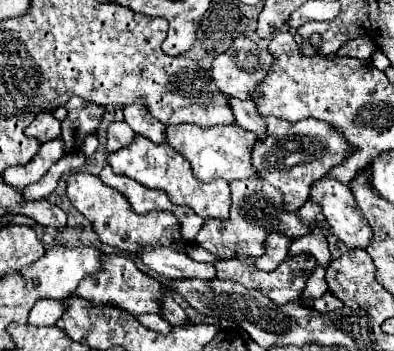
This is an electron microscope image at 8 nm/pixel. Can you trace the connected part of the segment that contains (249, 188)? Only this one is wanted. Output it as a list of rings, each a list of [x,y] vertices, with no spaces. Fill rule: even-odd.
[[[248,178],[248,180],[236,180],[230,184],[232,190],[232,206],[230,206],[230,218],[219,220],[208,218],[194,238],[198,246],[214,254],[216,258],[246,258],[246,256],[260,256],[262,254],[262,242],[268,232],[282,232],[290,238],[298,238],[302,234],[308,234],[310,228],[304,226],[296,214],[284,212],[282,208],[282,194],[272,188],[270,184],[262,182],[260,178]]]

